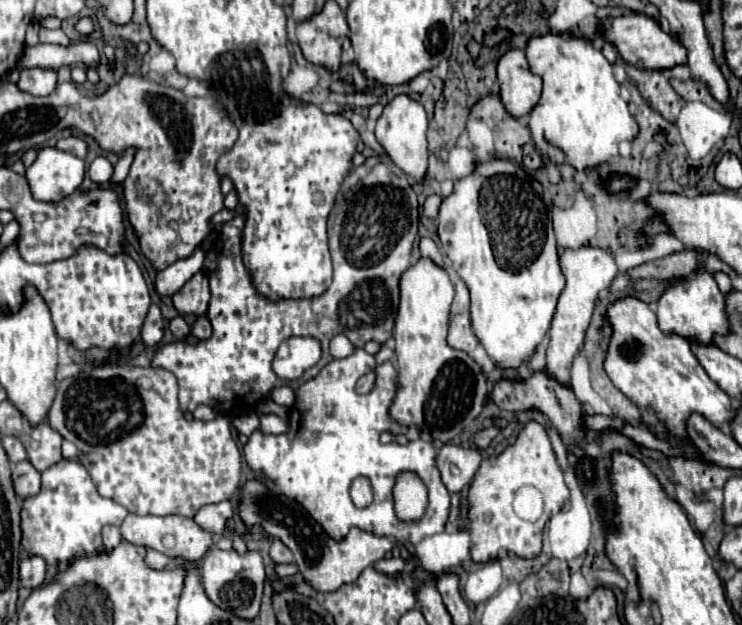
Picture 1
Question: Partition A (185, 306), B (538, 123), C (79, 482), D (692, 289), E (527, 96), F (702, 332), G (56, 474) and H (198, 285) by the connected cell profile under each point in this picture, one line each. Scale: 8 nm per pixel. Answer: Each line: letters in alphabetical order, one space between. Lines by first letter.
A H
B
C G
D F
E

